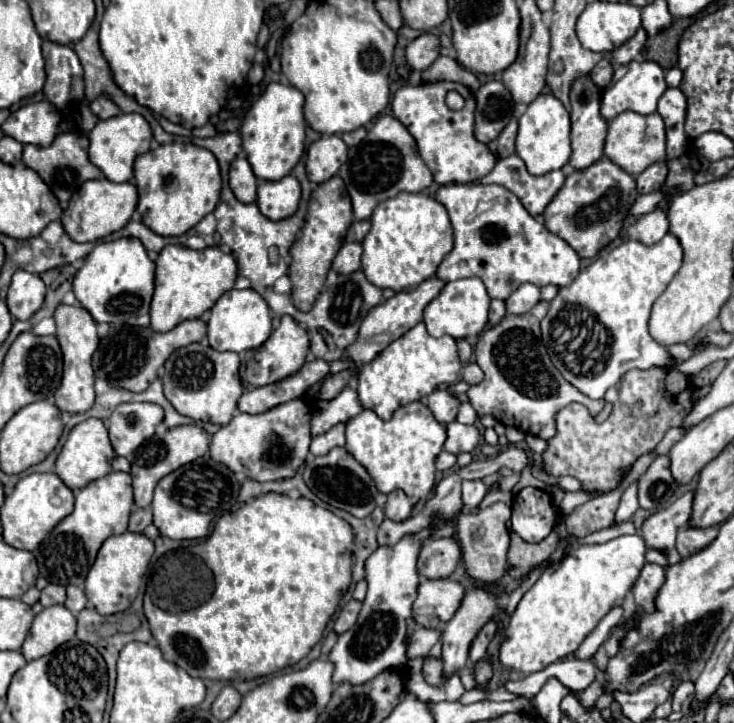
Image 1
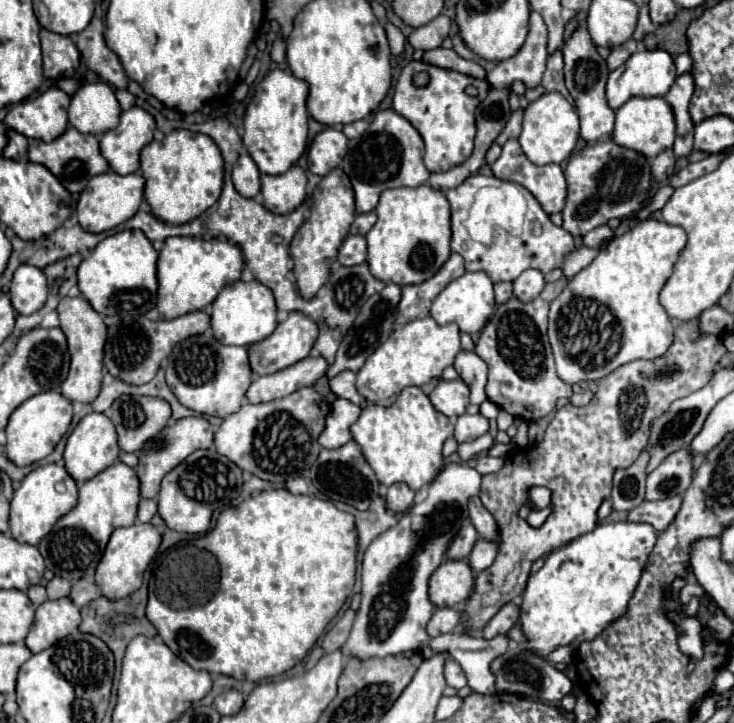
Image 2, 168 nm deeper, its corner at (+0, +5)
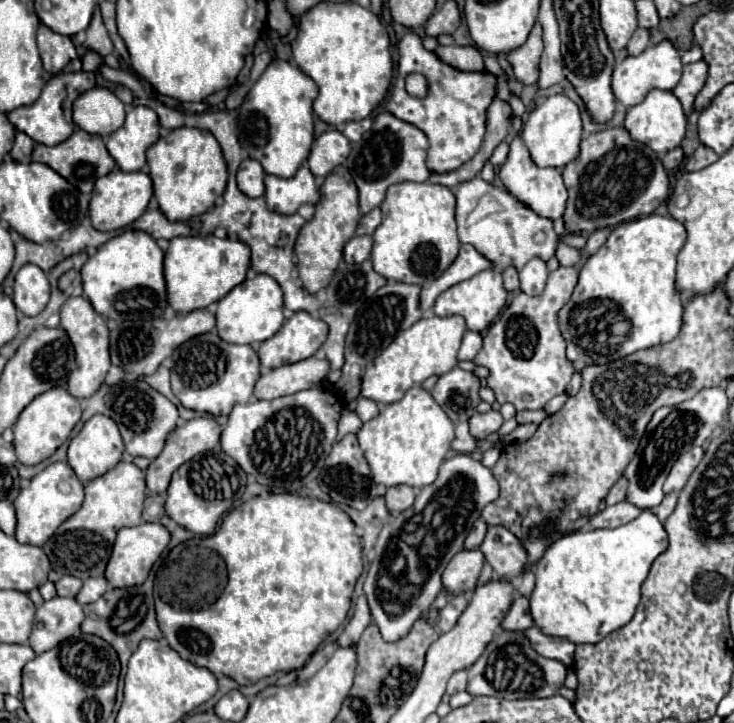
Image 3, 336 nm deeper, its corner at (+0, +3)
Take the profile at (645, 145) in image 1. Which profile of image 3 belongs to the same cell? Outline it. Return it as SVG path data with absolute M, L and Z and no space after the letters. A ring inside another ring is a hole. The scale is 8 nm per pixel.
M652 89L642 103L630 107L626 111L626 119L624 119L624 129L630 133L630 137L638 143L648 145L650 149L654 149L654 153L664 155L666 151L678 147L684 139L686 133L686 117L682 111L680 101L674 97L672 91L662 91L662 89Z

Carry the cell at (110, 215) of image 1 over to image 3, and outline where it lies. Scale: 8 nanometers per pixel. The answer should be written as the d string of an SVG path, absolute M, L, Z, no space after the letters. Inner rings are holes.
M110 171L106 177L100 177L94 183L94 191L90 197L90 221L92 227L98 231L116 231L130 223L134 223L146 209L148 201L152 197L152 179L144 171L126 173L126 171Z

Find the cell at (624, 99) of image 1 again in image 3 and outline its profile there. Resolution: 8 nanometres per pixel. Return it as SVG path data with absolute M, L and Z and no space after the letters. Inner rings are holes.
M662 41L658 45L648 47L638 57L626 57L622 63L618 63L612 75L612 91L616 101L628 109L632 105L638 105L646 97L646 93L652 89L672 91L678 85L680 77L682 77L680 53L674 49L670 41Z

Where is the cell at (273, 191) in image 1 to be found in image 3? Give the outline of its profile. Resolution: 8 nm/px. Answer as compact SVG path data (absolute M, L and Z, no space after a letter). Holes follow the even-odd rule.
M300 167L298 173L290 179L276 175L266 175L266 205L282 215L294 215L300 205L314 205L320 199L320 193L314 183L314 175L308 167Z

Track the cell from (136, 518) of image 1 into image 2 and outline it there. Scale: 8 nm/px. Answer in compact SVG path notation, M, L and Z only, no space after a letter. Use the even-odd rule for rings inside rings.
M140 499L140 505L138 505L138 521L142 523L148 523L158 511L158 501L156 499Z

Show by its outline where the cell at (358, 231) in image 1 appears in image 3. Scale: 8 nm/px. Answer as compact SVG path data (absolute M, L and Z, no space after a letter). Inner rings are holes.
M376 207L376 209L372 209L370 213L366 213L366 215L360 217L356 235L372 235L378 225L380 225L380 209Z

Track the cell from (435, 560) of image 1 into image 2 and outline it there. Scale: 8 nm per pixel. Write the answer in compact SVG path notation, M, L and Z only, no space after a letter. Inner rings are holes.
M466 525L462 527L462 531L456 535L454 543L450 545L450 551L448 551L448 557L450 559L466 559L474 547L478 539L478 533L474 529L474 525Z

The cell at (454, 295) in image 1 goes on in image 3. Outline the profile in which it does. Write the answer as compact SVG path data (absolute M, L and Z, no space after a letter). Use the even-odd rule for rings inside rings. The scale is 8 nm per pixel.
M486 269L478 275L474 275L472 279L466 279L454 287L450 287L448 291L444 291L436 303L434 303L434 313L438 317L450 317L450 315L460 315L466 319L466 327L470 331L486 331L490 327L490 323L498 317L500 309L506 305L506 297L508 293L502 287L502 273L494 271L494 269Z

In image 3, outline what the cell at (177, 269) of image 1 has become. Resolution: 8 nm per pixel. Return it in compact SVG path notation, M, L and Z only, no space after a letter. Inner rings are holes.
M174 237L164 257L164 279L168 305L176 313L190 313L220 301L232 287L240 285L250 267L250 249L242 241L208 237Z

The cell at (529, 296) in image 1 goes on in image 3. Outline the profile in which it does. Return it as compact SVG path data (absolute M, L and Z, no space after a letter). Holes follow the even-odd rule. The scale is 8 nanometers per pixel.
M532 259L520 271L520 291L526 295L542 293L548 279L548 269L542 259Z

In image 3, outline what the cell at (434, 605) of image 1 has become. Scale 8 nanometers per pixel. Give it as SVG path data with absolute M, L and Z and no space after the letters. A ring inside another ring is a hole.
M480 549L456 553L442 573L444 591L448 591L450 595L474 591L478 585L482 563L484 563L484 555Z

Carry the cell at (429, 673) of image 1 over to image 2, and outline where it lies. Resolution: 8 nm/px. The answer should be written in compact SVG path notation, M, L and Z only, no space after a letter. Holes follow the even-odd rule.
M450 659L450 661L446 663L444 673L446 673L446 683L448 683L450 687L454 687L454 689L462 689L462 687L468 685L468 679L466 679L466 675L464 675L460 663L456 663L456 661Z

